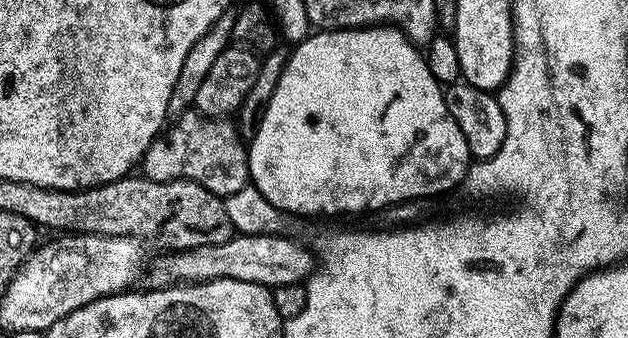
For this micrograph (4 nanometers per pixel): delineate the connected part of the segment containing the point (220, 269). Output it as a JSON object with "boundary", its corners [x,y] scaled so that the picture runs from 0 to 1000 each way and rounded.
{"boundary":[[[379,689],[369,695],[365,713],[358,713],[352,725],[339,725],[338,731],[306,731],[299,743],[291,743],[287,749],[279,749],[275,760],[266,760],[263,766],[253,766],[247,781],[236,787],[231,802],[231,825],[234,814],[234,837],[232,846],[236,852],[245,855],[250,849],[275,849],[285,840],[293,837],[326,837],[333,825],[376,825],[377,831],[396,831],[398,837],[408,837],[409,843],[416,843],[417,849],[428,849],[433,855],[443,855],[443,849],[457,849],[462,837],[476,837],[481,840],[484,831],[495,822],[498,805],[505,790],[505,766],[500,751],[494,740],[487,743],[486,734],[481,731],[476,719],[468,719],[463,707],[455,707],[455,692],[439,689],[436,695],[382,695]]]}

